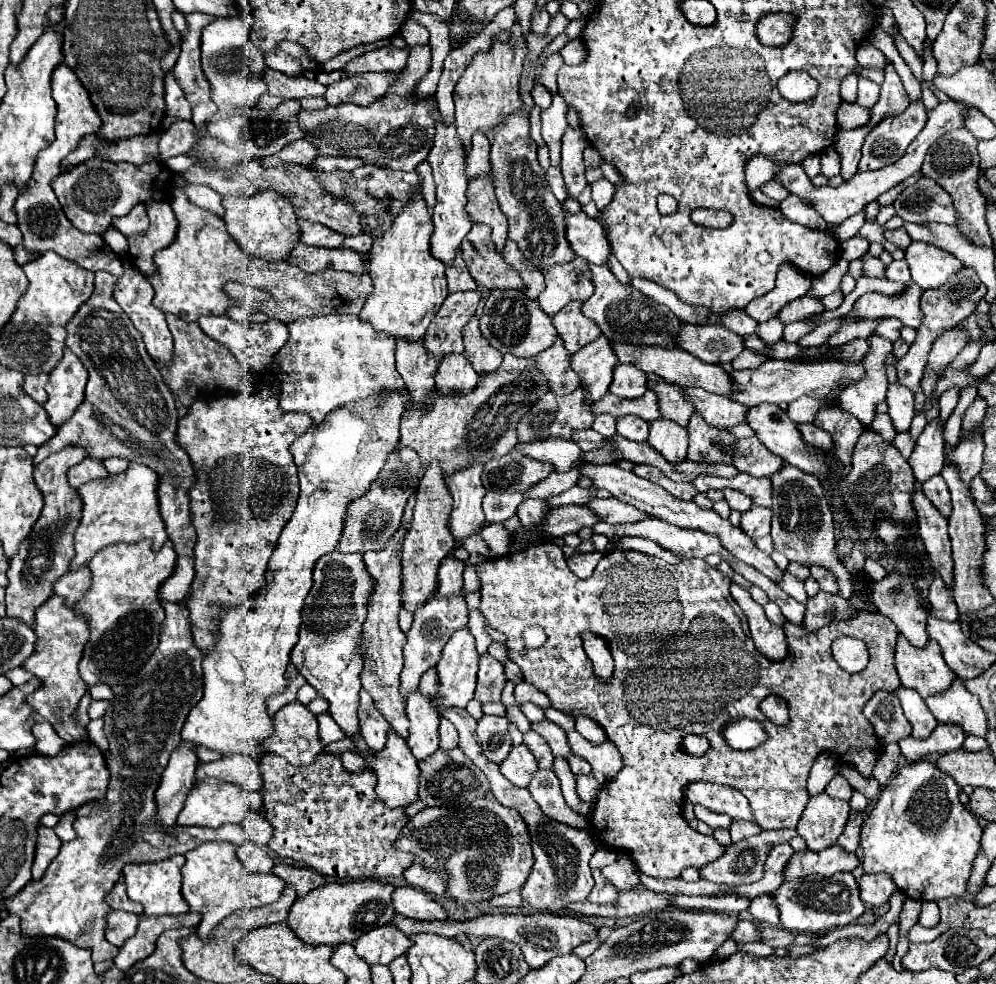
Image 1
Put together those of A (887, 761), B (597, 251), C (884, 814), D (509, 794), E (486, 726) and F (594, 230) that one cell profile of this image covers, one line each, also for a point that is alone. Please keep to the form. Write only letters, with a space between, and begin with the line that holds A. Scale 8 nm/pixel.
A
B F
C
D
E

